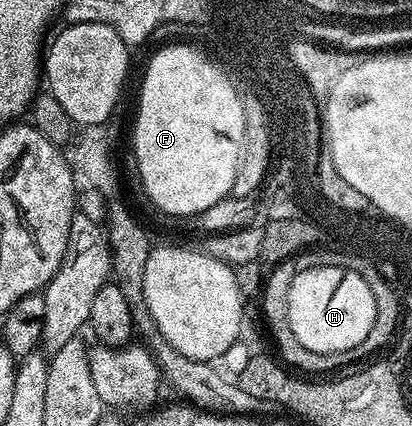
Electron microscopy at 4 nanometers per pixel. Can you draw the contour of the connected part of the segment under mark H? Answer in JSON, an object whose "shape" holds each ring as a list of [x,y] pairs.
{"shape":[[[317,265],[315,268],[302,268],[295,274],[291,282],[289,297],[285,303],[287,323],[299,338],[303,346],[312,352],[349,352],[371,334],[373,323],[377,317],[375,297],[371,294],[371,286],[359,274],[353,272],[352,267],[340,268],[335,265]]]}

